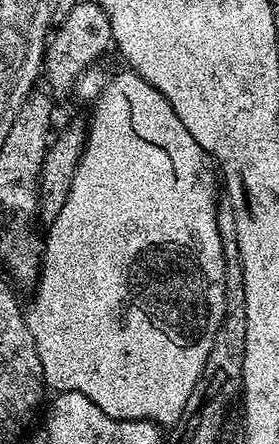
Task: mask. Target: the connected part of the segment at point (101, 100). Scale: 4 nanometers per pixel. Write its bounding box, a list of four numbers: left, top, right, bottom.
[25,71,226,427]

